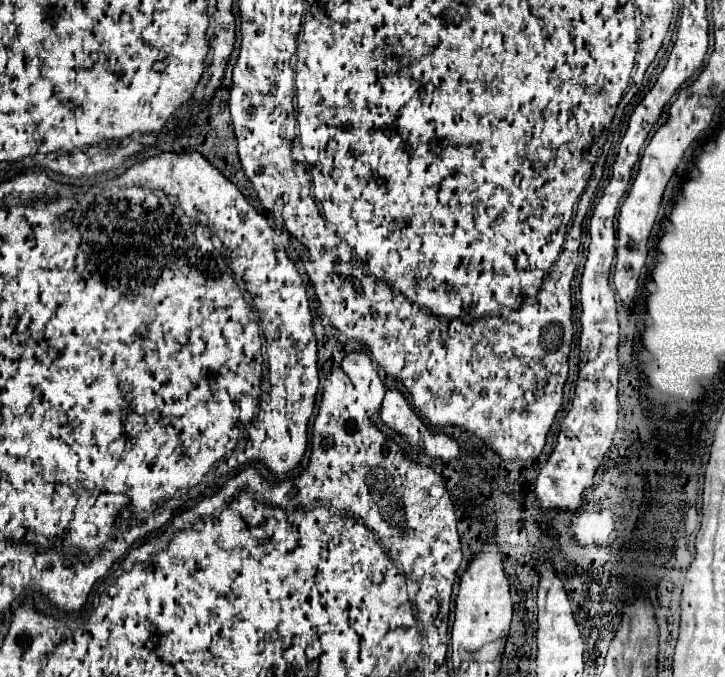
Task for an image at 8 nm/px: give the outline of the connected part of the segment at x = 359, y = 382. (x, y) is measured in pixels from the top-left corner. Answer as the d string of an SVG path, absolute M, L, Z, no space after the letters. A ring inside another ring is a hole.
M349 353L349 355L345 355L341 367L347 373L347 377L353 381L355 391L357 391L367 415L369 417L379 415L387 389L381 383L381 379L373 367L373 361L365 353Z

